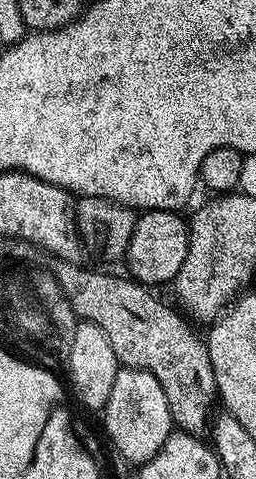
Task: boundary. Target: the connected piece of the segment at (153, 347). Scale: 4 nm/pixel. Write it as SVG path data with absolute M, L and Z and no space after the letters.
M57 264L52 271L57 277L57 283L67 296L71 308L76 312L78 319L94 322L103 328L103 336L111 340L111 348L115 348L115 356L122 367L134 370L146 370L159 380L163 388L163 396L167 396L167 408L173 417L174 427L186 434L200 435L201 429L206 429L209 400L215 396L215 376L209 359L209 348L204 341L197 339L192 328L176 314L169 306L164 306L156 298L152 289L146 288L132 277L116 278L113 274L104 274L101 270L84 270L81 264Z

